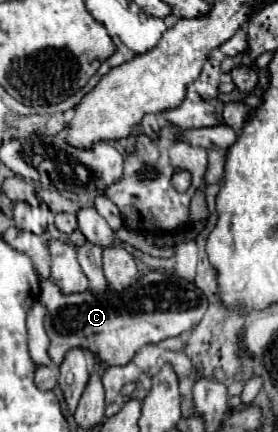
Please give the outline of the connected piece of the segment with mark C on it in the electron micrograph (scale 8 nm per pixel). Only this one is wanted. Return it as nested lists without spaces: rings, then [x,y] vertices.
[[[150,271],[122,293],[106,291],[98,297],[90,291],[64,295],[46,279],[42,281],[40,301],[48,311],[44,323],[50,337],[48,355],[56,365],[72,347],[90,349],[106,365],[126,365],[140,347],[194,329],[206,313],[206,295],[192,281],[160,271]]]

